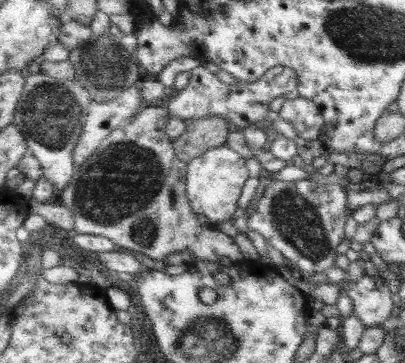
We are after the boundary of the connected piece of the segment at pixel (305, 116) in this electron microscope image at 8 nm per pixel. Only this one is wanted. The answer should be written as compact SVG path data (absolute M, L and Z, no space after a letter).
M292 95L283 102L279 117L290 122L296 134L305 140L317 140L322 132L322 112L319 105L302 96Z

